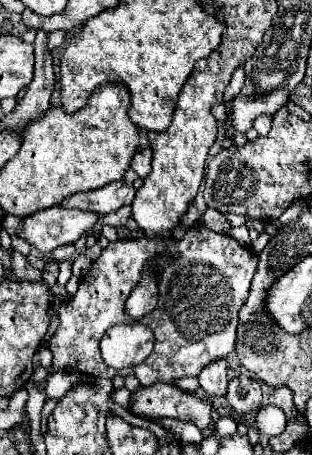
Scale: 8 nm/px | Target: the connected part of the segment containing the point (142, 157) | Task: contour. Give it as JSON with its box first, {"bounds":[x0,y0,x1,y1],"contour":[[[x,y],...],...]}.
{"bounds":[132,147,152,177],"contour":[[[142,147],[132,159],[132,169],[138,173],[138,177],[146,177],[150,173],[150,163],[152,163],[152,149]]]}

